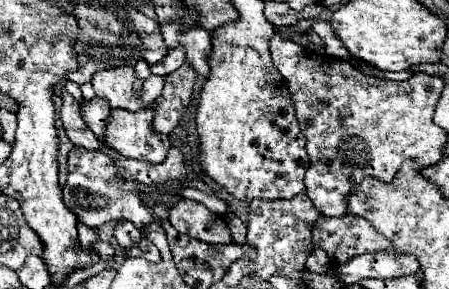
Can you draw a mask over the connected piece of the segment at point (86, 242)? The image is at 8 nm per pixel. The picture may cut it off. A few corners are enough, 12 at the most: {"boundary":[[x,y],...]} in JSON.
{"boundary":[[78,221],[82,251],[92,257],[92,265],[102,261],[92,249],[100,231]]}

